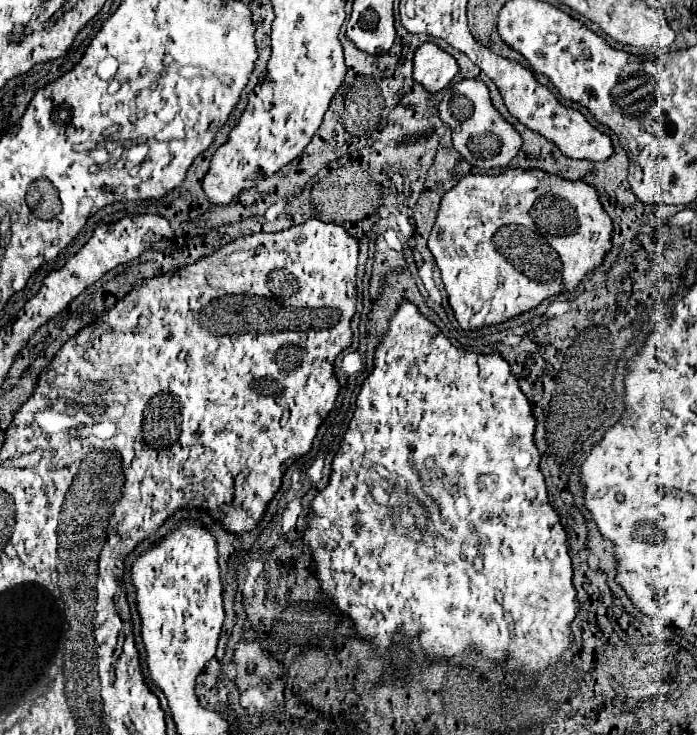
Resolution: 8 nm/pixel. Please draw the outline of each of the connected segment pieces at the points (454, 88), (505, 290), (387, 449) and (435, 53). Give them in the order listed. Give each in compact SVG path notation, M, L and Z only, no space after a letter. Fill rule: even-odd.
M463 79L447 87L439 105L439 117L451 127L455 149L475 167L507 167L523 145L517 129L509 125L493 107L487 85L481 79Z
M515 168L499 175L467 175L449 189L441 199L437 221L429 235L429 249L441 269L449 305L459 325L463 329L479 329L527 313L553 295L573 291L589 271L603 263L613 247L611 237L613 221L591 185Z
M403 301L391 319L387 335L375 351L375 369L363 381L355 415L333 461L329 485L311 503L313 511L303 533L305 545L313 549L315 573L321 581L323 593L329 595L341 611L349 611L359 637L369 637L373 641L377 655L385 661L385 679L397 679L389 649L401 643L411 645L415 657L421 657L421 663L437 657L457 659L465 653L467 647L471 647L491 661L497 659L507 671L521 669L529 677L537 677L537 673L545 671L551 661L557 661L563 651L571 647L569 621L573 621L577 615L577 597L571 583L573 569L571 557L567 553L567 533L561 525L559 513L549 505L545 477L539 469L541 455L535 447L533 433L535 415L531 403L519 389L519 381L513 377L509 363L499 353L477 355L453 347L449 339L437 329L437 325L425 319L417 305Z
M427 41L417 47L413 57L413 79L427 91L437 93L445 89L457 71L457 61L439 45Z

